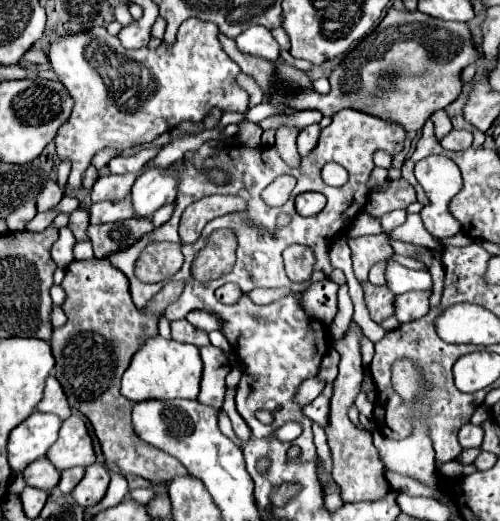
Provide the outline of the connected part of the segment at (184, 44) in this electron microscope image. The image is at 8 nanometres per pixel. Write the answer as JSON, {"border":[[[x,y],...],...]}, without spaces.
{"border":[[[188,18],[180,26],[178,38],[170,48],[160,44],[158,50],[148,50],[148,48],[128,50],[120,44],[116,36],[108,34],[106,26],[98,26],[98,32],[94,32],[94,36],[88,36],[88,32],[80,32],[58,38],[56,42],[52,42],[48,58],[54,72],[58,74],[58,80],[68,88],[70,96],[74,98],[72,116],[68,124],[64,124],[58,130],[56,136],[58,156],[68,158],[72,162],[72,172],[68,178],[70,190],[80,190],[84,172],[90,166],[92,156],[100,148],[112,146],[124,150],[134,144],[152,142],[160,134],[172,130],[180,120],[188,118],[200,122],[214,108],[220,108],[222,112],[240,112],[240,114],[248,112],[248,94],[236,82],[240,68],[222,50],[218,42],[218,26],[198,18]]]}

